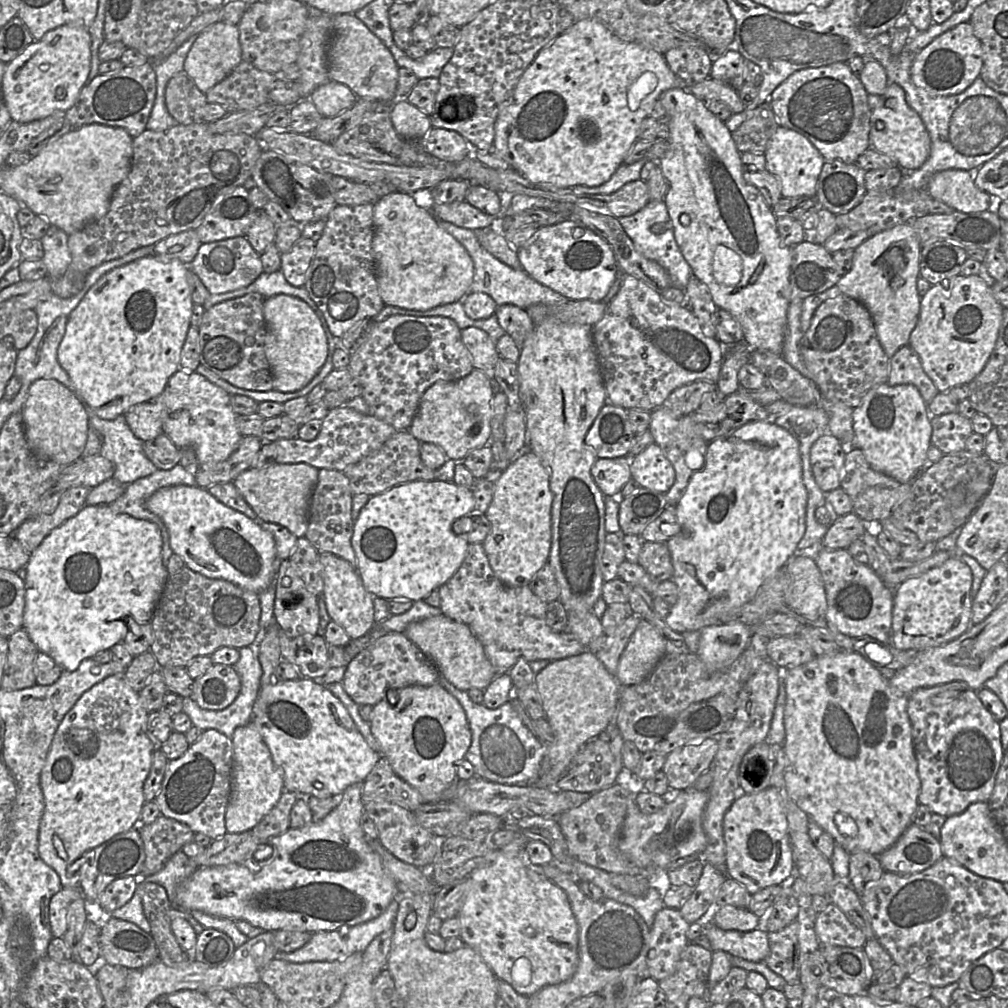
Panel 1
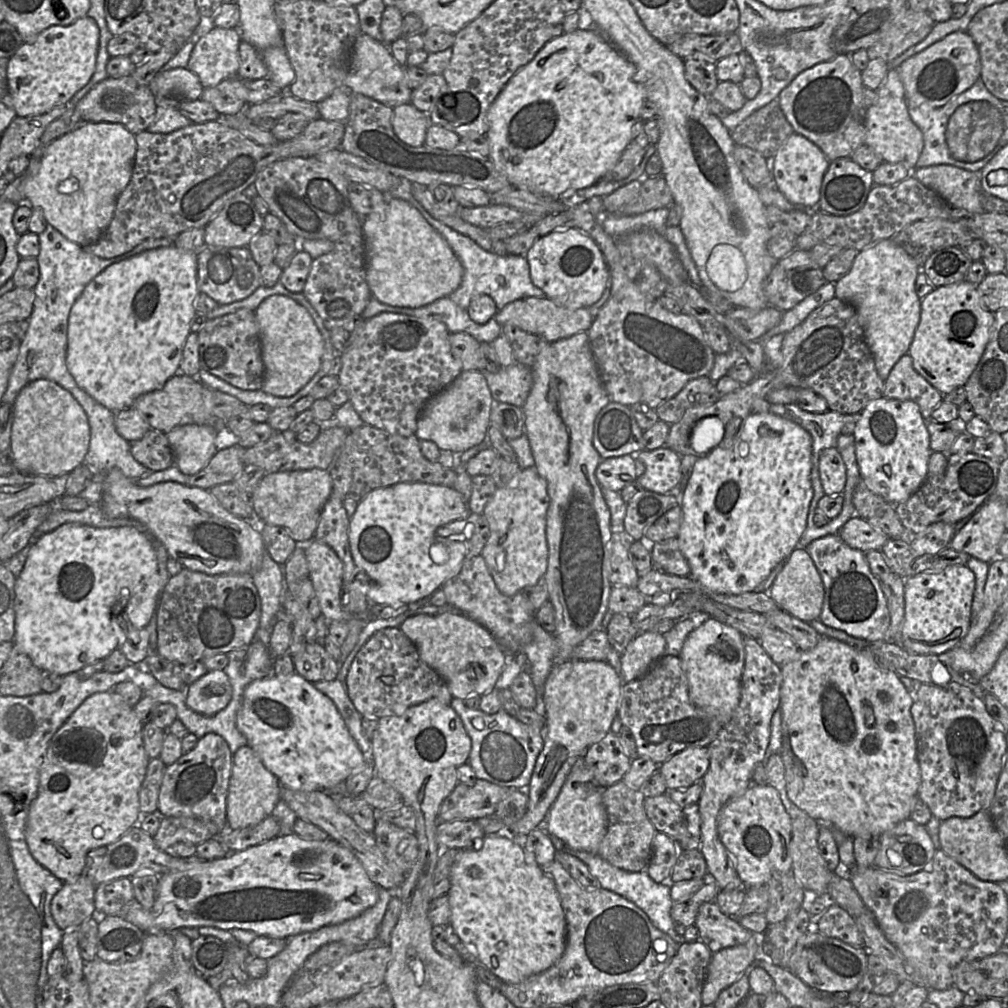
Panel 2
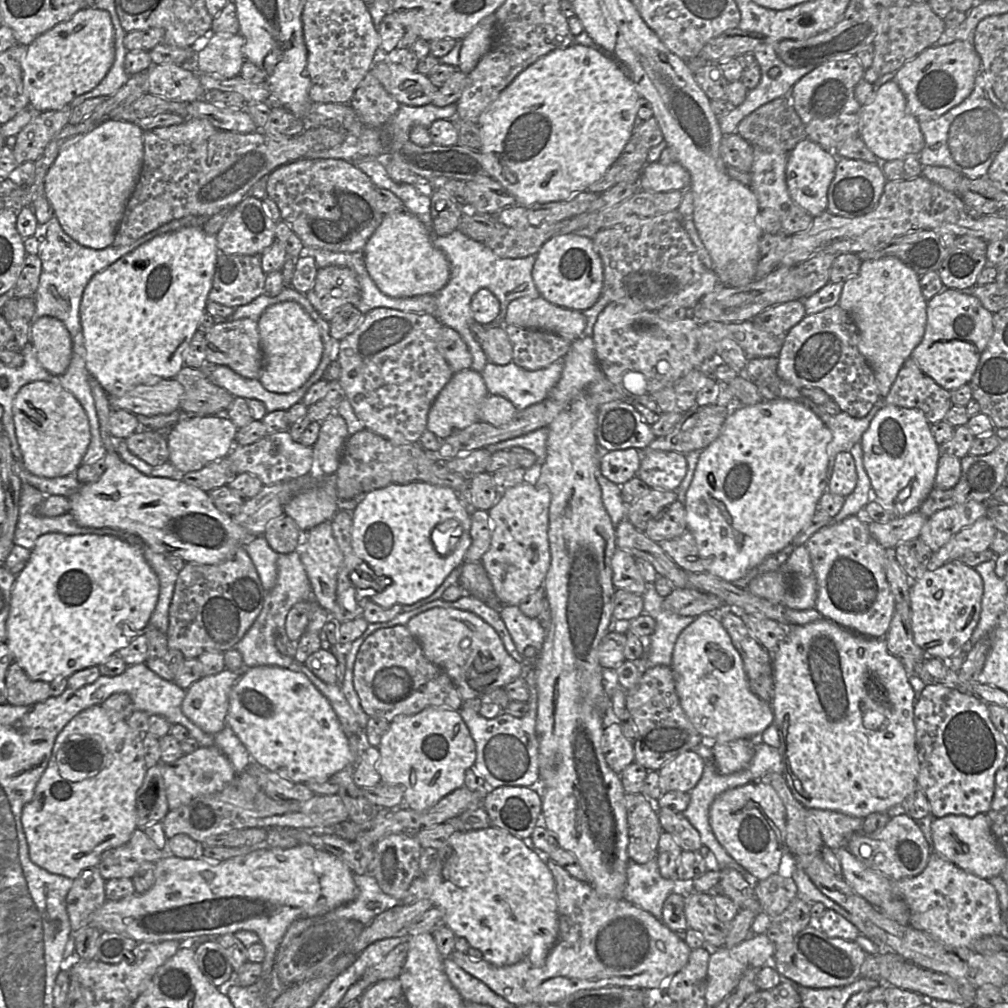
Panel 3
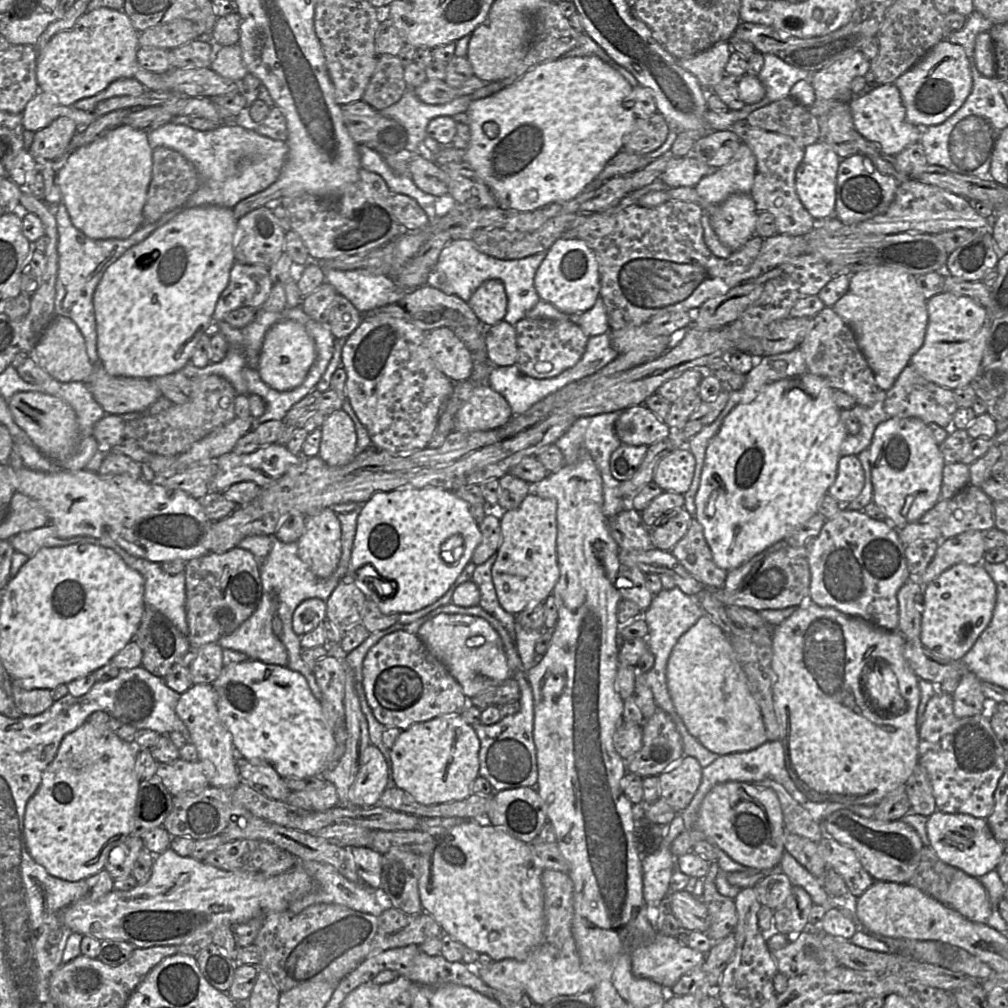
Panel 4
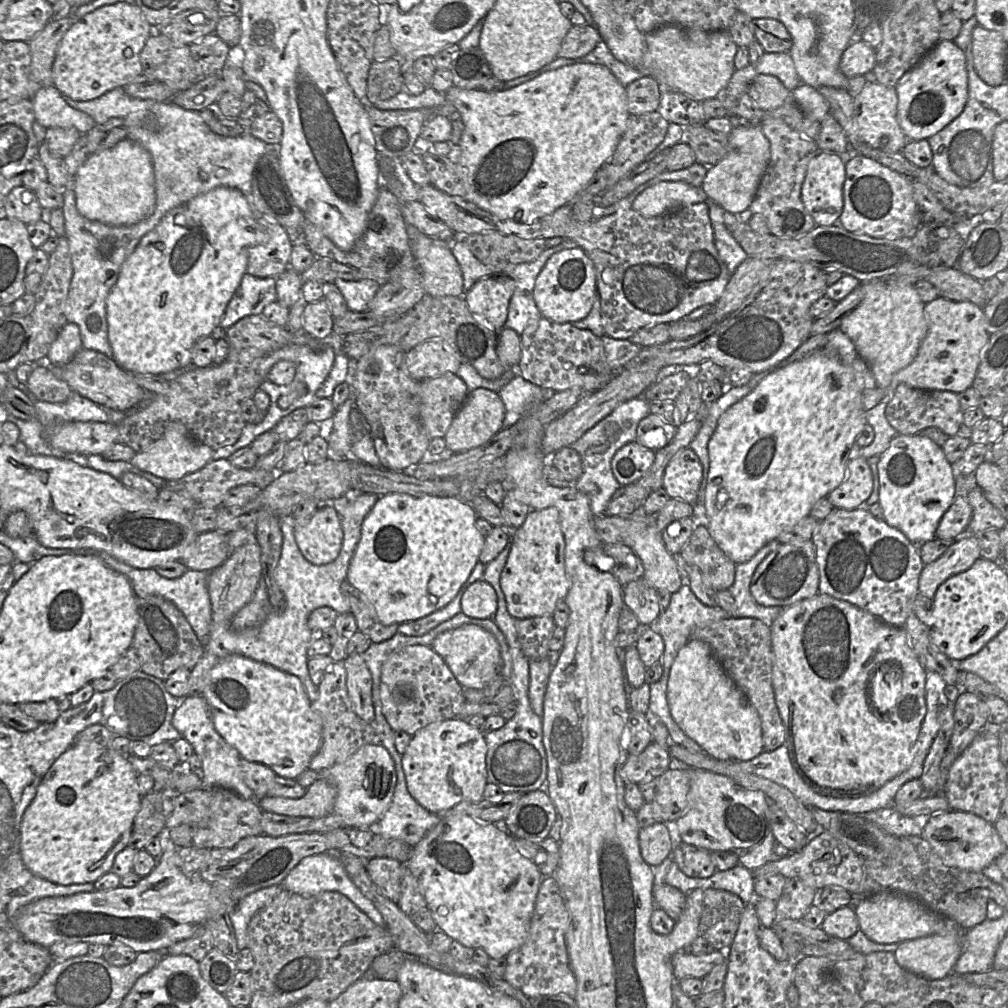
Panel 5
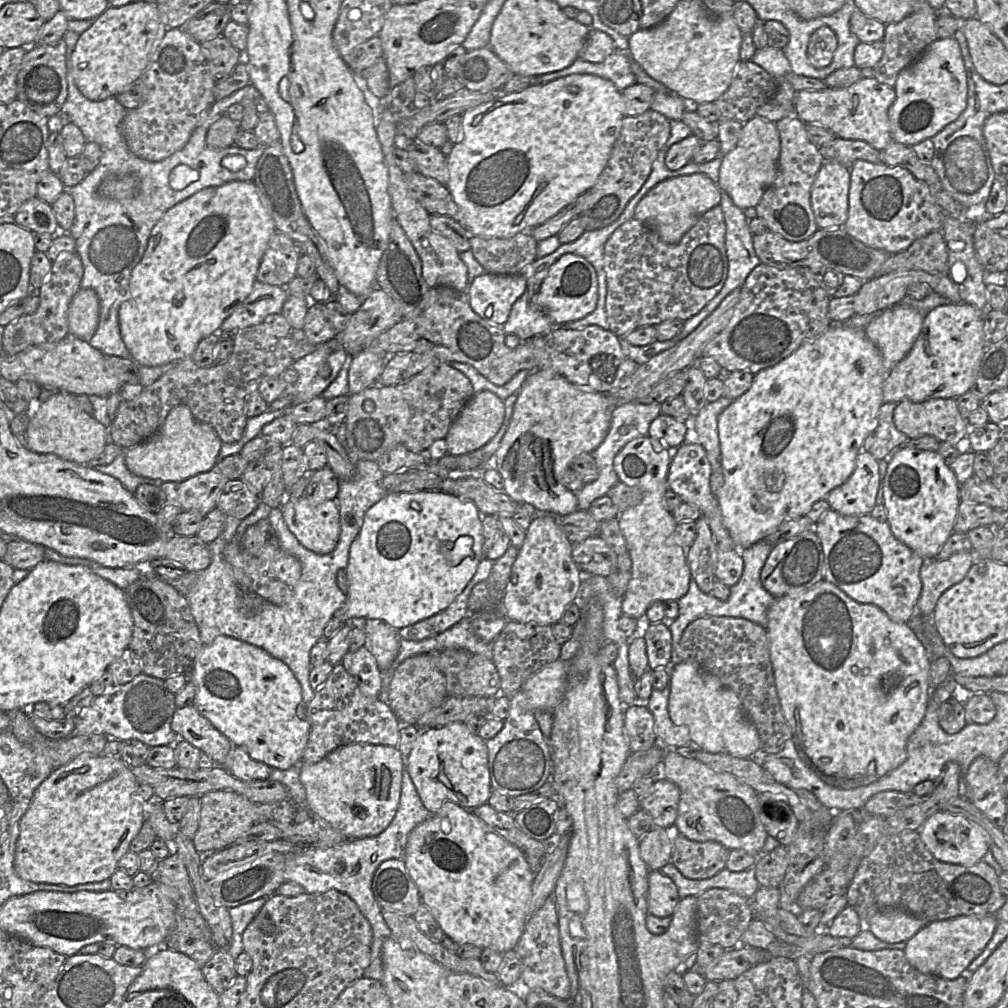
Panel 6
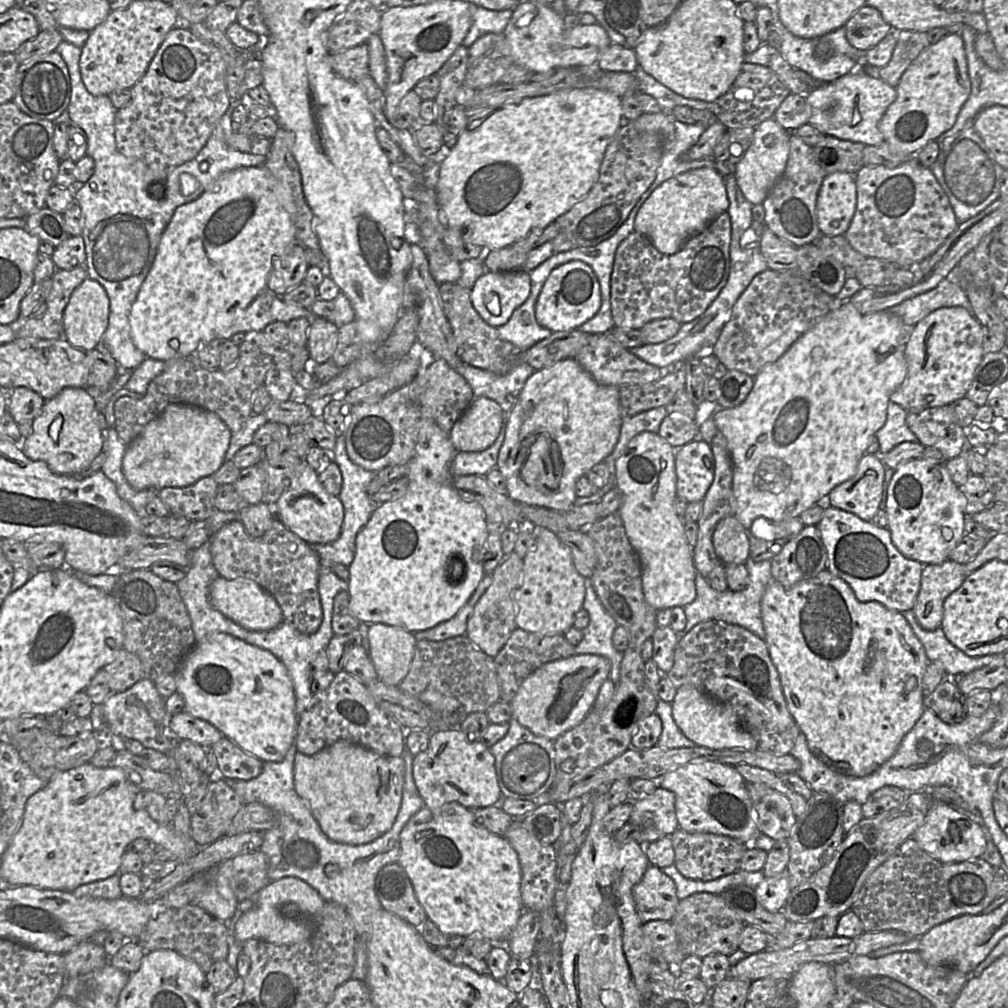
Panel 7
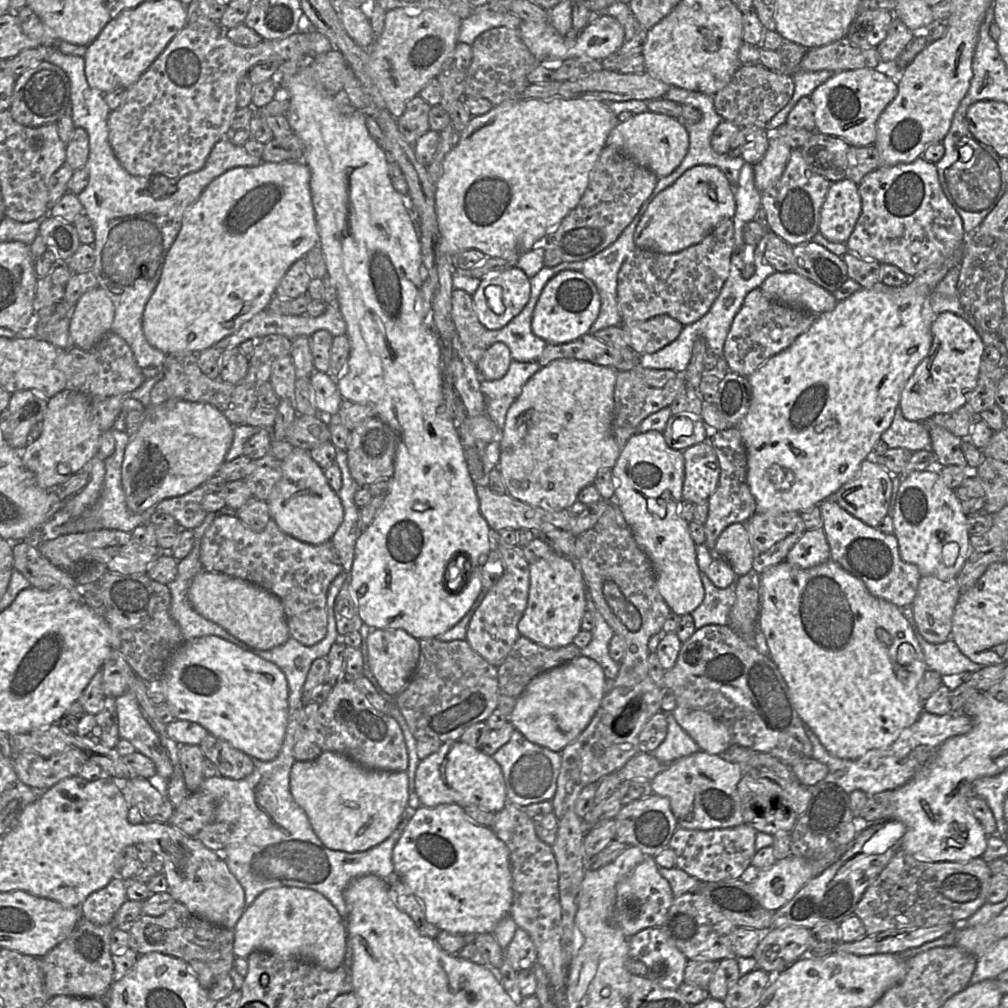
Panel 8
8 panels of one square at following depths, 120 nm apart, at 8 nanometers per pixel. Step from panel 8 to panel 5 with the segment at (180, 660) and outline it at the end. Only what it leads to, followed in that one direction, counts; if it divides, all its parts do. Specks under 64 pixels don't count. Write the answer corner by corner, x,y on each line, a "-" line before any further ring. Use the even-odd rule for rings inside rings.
230,655
211,669
203,697
209,706
215,729
238,750
241,758
262,763
278,776
296,779
309,768
310,761
320,750
323,732
321,716
313,708
301,680
293,674
242,655

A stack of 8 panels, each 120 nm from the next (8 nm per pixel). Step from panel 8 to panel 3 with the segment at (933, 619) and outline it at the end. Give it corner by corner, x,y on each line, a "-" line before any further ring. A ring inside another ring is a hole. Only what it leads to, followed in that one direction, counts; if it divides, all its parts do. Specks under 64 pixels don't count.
988,516
960,530
943,547
932,554
928,570
935,570
956,561
966,553
981,553
990,549
998,530

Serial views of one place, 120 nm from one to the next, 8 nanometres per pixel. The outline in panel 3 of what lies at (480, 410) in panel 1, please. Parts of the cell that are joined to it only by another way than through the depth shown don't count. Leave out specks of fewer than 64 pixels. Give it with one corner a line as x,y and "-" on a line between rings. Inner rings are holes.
469,368
455,373
433,402
427,417
426,430
440,440
455,431
462,430
479,421
479,411
488,391
481,373

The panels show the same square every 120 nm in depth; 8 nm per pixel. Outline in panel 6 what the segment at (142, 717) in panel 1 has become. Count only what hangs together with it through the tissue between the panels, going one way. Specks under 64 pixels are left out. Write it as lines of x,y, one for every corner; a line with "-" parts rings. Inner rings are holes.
82,754
55,769
38,786
20,820
14,859
17,875
35,883
67,886
109,879
144,822
139,785
122,758

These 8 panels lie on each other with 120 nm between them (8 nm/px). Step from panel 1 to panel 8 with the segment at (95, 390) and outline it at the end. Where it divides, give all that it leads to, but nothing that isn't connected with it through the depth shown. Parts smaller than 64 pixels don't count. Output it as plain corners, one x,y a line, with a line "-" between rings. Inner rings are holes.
303,161
262,162
258,166
240,166
227,170
214,179
202,192
199,199
184,213
181,230
168,251
159,282
147,301
142,318
145,338
153,347
165,354
176,351
194,351
213,346
217,341
236,332
255,314
266,309
275,296
275,291
292,264
318,245
319,235
310,190
310,169

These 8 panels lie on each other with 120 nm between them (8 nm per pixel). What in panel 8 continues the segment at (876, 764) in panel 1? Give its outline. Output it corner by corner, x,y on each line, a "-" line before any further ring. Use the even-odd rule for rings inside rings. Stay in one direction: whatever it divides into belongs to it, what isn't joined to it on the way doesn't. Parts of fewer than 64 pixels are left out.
832,559
808,569
793,566
786,560
765,569
759,574
759,596
759,626
766,638
770,657
788,687
798,716
804,725
813,731
831,756
843,760
857,760
870,750
887,748
896,741
904,729
917,721
924,711
924,701
919,696
918,684
928,667
912,627
899,607
872,595
862,580

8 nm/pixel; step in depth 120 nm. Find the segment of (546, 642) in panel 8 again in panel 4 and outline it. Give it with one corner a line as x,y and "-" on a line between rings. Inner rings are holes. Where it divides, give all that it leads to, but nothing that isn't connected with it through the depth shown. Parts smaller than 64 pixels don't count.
529,493
514,510
501,513
502,543
492,566
492,579
501,606
518,615
528,605
545,602
559,580
557,557
557,502

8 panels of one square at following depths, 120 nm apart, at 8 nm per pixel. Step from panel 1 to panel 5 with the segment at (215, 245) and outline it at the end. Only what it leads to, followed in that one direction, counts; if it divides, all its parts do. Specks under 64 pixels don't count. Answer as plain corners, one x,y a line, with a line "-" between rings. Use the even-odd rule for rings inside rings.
245,273
239,287
227,304
220,323
228,317
231,318
234,307
241,304
242,301
244,302
243,304
253,306
255,309
253,313
258,313
273,296
277,300
275,280
276,278
273,277
259,278

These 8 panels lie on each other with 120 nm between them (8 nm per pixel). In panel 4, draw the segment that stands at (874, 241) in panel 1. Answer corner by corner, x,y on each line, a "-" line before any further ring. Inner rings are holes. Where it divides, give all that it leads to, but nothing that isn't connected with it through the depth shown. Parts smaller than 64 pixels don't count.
876,266
850,274
847,292
832,307
851,328
857,344
872,370
877,387
887,392
910,364
910,358
922,347
928,325
927,300
920,291
916,277
903,269

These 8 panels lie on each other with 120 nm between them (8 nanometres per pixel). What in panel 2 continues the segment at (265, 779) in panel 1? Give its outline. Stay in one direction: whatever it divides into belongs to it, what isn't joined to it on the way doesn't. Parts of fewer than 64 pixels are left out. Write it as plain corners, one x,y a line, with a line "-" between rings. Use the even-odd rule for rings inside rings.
249,745
240,747
232,757
232,772
226,803
227,825
232,830
252,827
272,816
280,800
280,783
276,776
268,771

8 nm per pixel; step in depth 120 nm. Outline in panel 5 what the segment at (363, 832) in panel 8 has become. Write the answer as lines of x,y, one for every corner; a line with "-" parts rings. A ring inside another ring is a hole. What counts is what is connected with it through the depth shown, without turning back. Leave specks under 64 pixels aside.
383,745
362,746
347,760
319,772
319,778
332,781
337,788
333,813
340,816
345,827
367,830
386,813
395,791
397,773
395,762

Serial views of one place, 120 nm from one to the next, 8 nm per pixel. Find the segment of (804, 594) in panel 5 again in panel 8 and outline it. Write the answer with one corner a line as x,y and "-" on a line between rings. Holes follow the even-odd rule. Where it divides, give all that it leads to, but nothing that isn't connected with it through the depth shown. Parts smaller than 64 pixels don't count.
823,527
807,529
786,556
786,561
801,569
818,566
830,559
830,547

